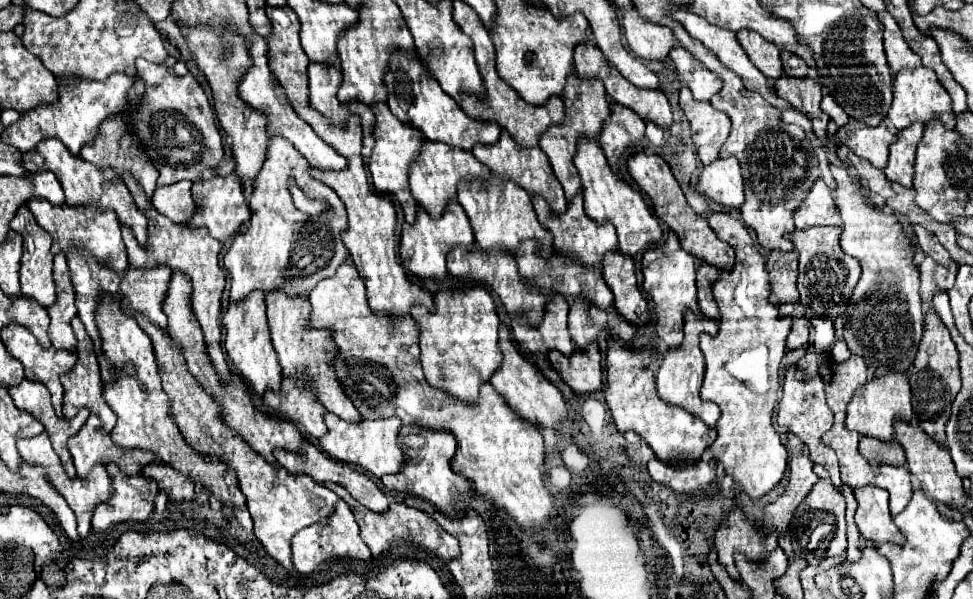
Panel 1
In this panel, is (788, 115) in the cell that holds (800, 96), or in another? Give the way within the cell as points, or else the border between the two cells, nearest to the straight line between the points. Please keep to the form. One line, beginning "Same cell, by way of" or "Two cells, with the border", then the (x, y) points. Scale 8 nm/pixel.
Two cells, with the border (792, 107), (796, 108), (797, 110), (800, 110), (812, 122), (814, 132)

